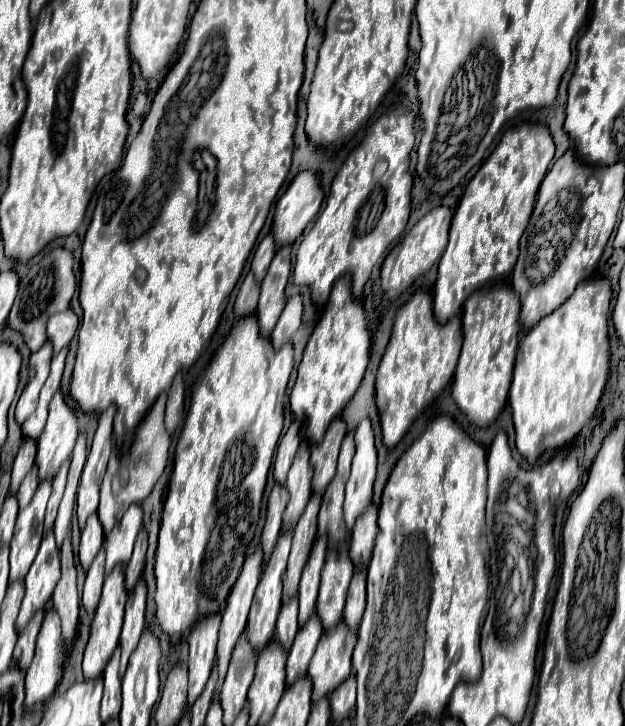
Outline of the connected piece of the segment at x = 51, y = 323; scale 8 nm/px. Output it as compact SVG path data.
M72 309L56 313L48 319L48 339L54 345L54 353L58 353L62 347L70 343L78 329L78 317L74 315Z

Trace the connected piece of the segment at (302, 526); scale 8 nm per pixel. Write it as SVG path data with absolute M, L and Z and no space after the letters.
M312 493L296 529L294 529L294 539L292 539L292 551L286 567L286 577L284 577L284 603L298 593L298 581L302 567L310 555L312 543L316 539L316 521L318 521L318 507L320 507L320 495Z

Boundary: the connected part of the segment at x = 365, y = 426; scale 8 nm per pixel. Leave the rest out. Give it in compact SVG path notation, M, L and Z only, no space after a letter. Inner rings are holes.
M362 419L356 429L356 455L352 461L352 473L346 483L344 499L344 523L350 531L356 517L366 509L372 499L372 485L376 475L376 447L370 419Z

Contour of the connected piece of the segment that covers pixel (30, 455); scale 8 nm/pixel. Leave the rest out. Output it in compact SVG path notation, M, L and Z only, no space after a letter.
M24 439L16 459L14 459L14 467L12 467L12 483L10 483L10 495L16 495L18 485L22 483L24 475L30 471L30 467L34 465L34 457L36 457L36 441L34 439Z

